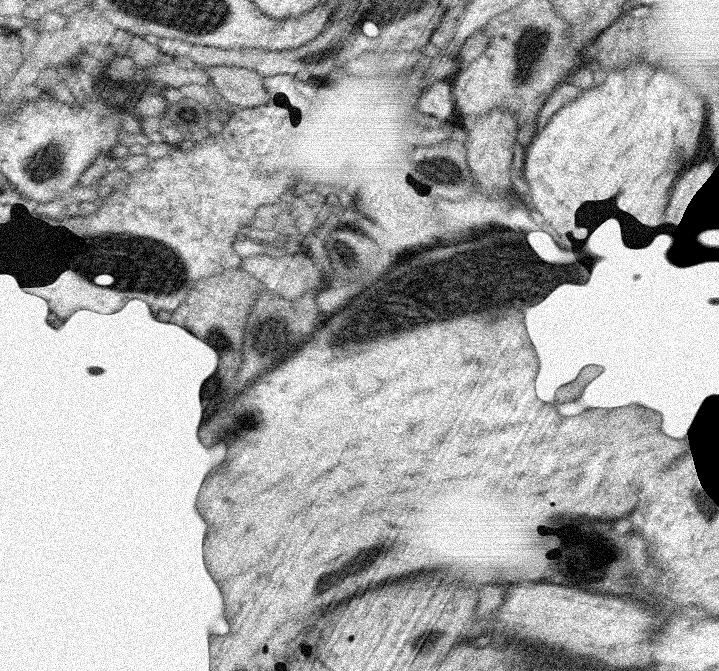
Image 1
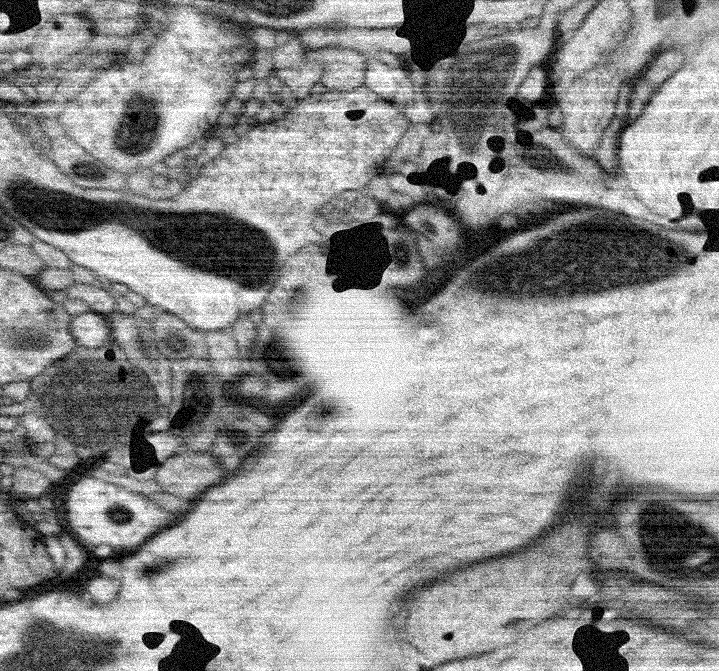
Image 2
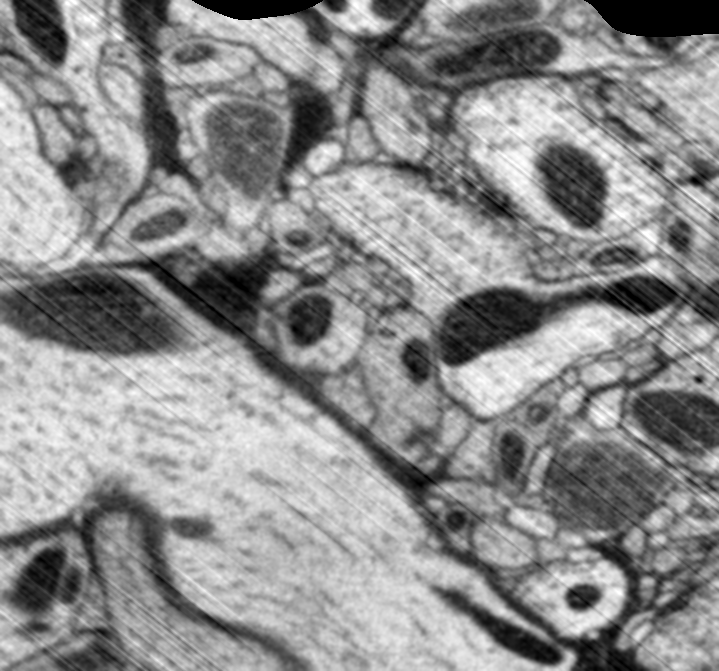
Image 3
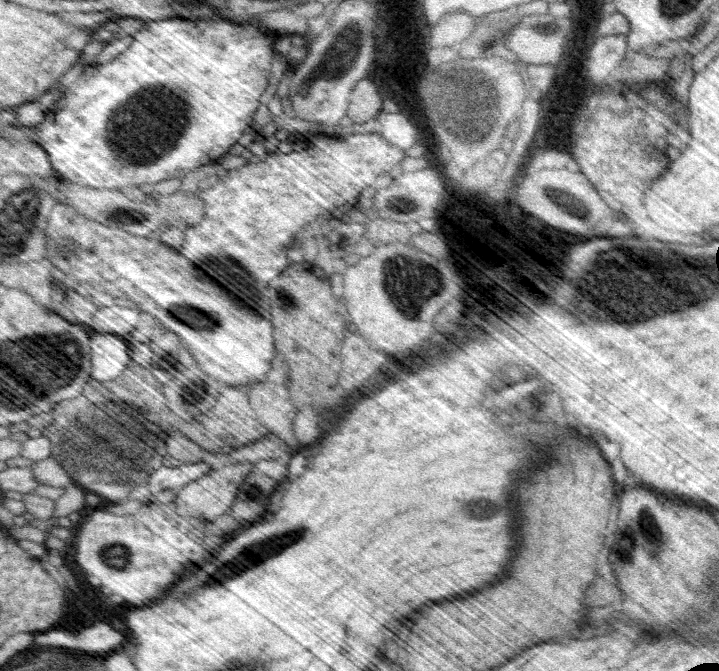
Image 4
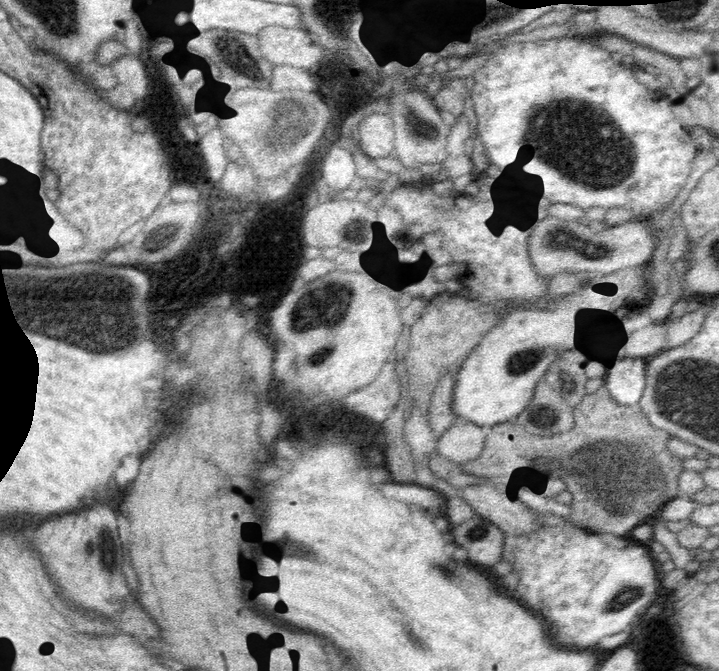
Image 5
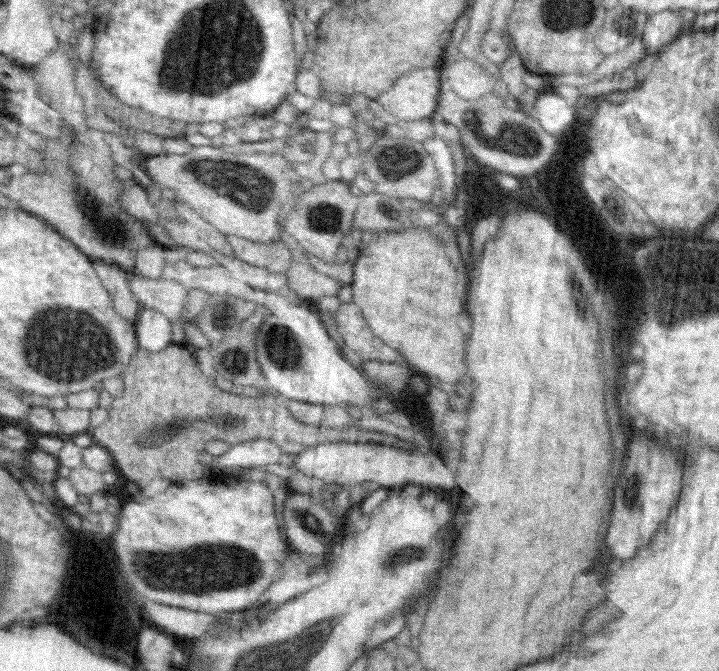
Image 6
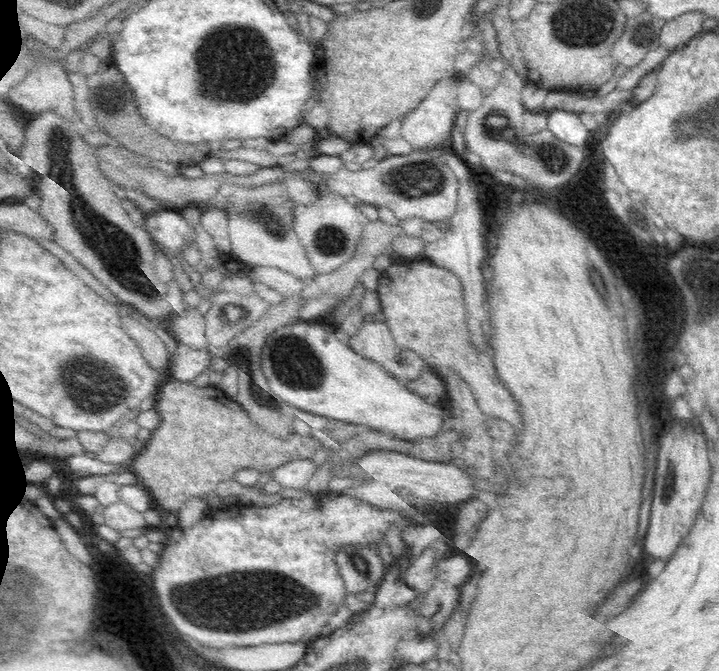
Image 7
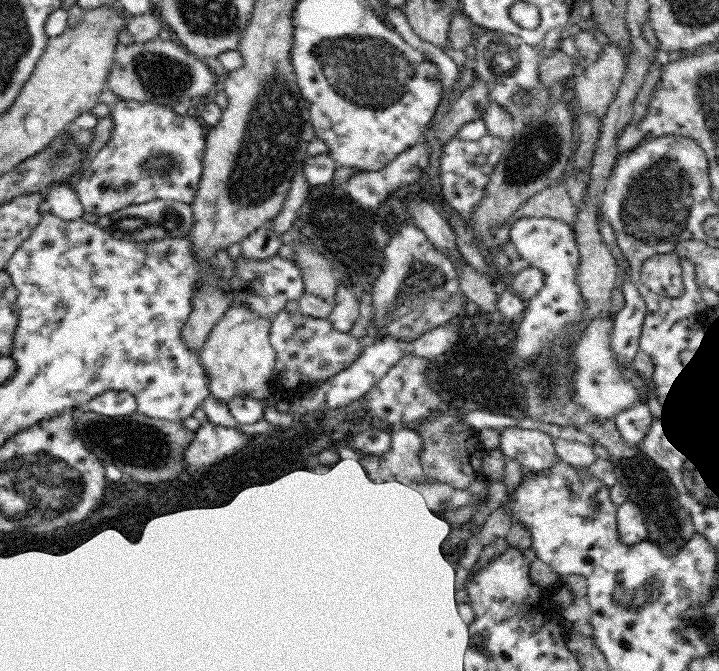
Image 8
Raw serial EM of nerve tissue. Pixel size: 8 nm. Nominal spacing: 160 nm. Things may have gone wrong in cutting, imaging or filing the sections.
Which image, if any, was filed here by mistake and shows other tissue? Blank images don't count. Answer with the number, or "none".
8

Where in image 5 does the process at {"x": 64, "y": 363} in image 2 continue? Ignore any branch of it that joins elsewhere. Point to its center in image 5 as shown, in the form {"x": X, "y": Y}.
{"x": 635, "y": 474}

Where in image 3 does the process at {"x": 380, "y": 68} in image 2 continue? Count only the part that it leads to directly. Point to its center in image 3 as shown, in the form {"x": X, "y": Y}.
{"x": 319, "y": 160}

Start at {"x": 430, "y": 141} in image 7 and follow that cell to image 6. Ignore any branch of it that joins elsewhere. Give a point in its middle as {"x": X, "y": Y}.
{"x": 415, "y": 96}

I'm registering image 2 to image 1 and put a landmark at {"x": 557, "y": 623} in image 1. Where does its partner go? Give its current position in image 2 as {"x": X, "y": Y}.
{"x": 639, "y": 601}

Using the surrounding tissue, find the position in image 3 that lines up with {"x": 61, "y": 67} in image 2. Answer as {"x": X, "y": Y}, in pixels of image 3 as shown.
{"x": 666, "y": 146}

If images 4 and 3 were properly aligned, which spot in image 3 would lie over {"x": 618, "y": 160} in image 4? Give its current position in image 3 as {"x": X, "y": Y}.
{"x": 90, "y": 190}

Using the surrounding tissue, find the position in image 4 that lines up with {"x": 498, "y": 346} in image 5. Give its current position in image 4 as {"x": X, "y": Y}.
{"x": 248, "y": 318}

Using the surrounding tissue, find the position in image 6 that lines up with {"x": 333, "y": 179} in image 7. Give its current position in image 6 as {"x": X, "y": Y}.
{"x": 322, "y": 158}

